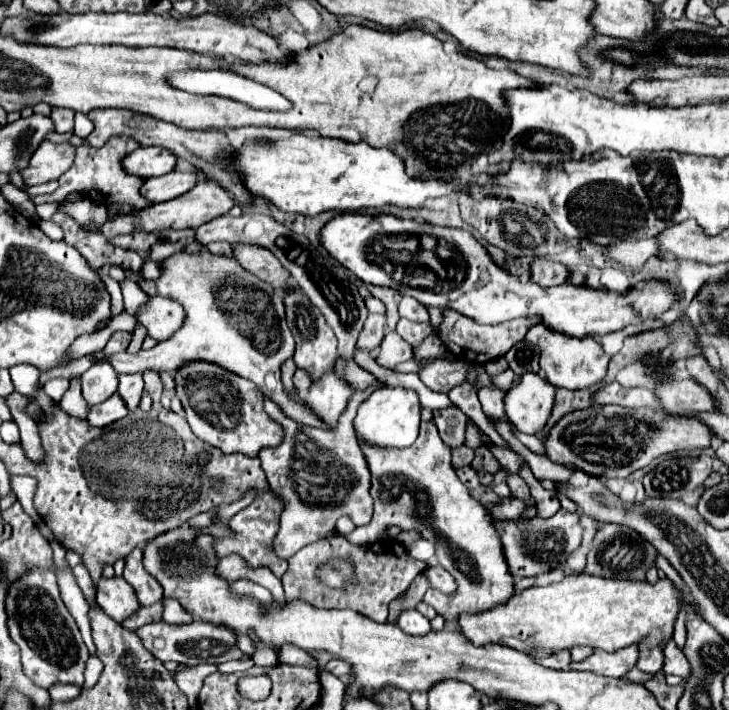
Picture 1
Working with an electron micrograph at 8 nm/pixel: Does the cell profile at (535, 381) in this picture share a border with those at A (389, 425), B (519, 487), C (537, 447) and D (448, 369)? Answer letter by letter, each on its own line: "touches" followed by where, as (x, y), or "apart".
A: apart
B: apart
C: touches (526, 433)
D: apart

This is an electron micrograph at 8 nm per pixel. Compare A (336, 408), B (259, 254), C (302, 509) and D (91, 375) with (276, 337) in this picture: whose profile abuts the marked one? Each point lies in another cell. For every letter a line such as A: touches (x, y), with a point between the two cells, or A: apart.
A: touches (316, 413)
B: touches (256, 276)
C: touches (292, 418)
D: touches (108, 364)

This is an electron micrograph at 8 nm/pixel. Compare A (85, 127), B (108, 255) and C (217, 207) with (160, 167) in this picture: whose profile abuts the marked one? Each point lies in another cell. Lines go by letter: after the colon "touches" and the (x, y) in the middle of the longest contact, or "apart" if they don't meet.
A: apart
B: apart
C: apart

